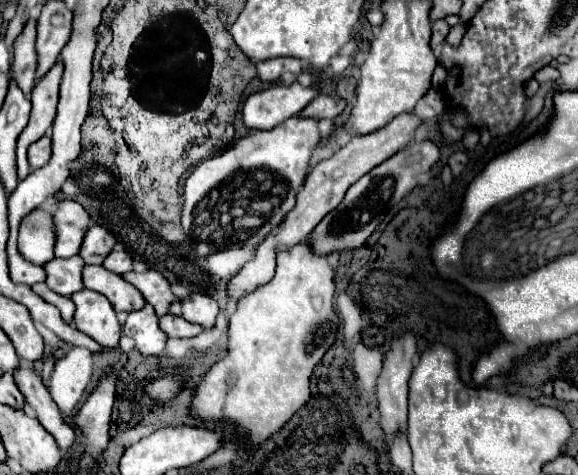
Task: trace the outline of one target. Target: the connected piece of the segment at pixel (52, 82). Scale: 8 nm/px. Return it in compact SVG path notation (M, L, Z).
M57 62L41 80L39 84L33 88L31 94L31 102L33 102L33 110L31 110L31 118L29 124L25 126L25 130L21 132L19 140L17 140L17 166L19 166L19 180L23 180L29 172L31 166L27 162L27 148L37 142L39 138L45 136L47 128L53 124L55 120L55 112L57 112L57 96L59 96L59 84L61 84L61 72L63 72L63 64Z

